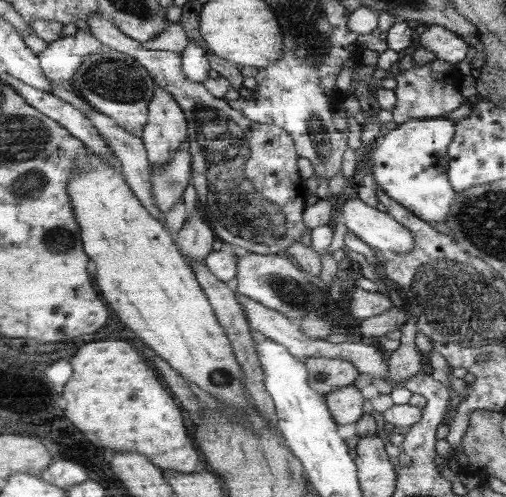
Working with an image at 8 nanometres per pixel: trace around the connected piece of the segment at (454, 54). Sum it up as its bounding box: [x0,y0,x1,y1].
[415,25,467,64]

